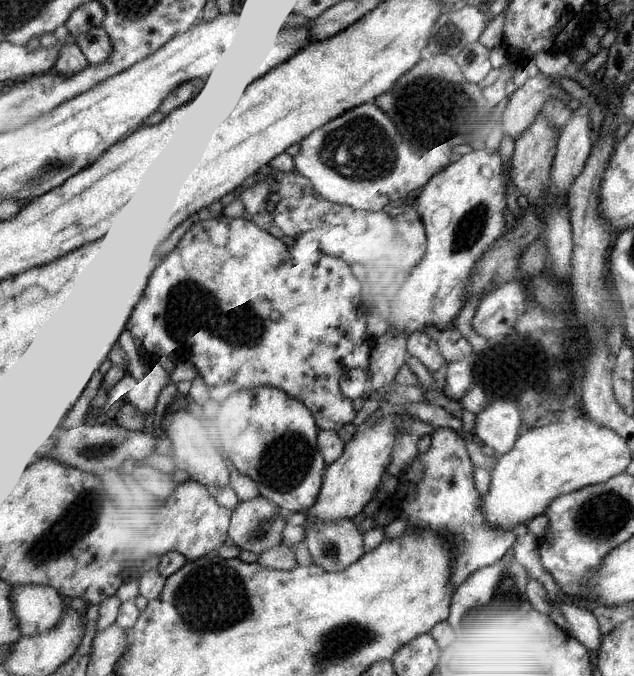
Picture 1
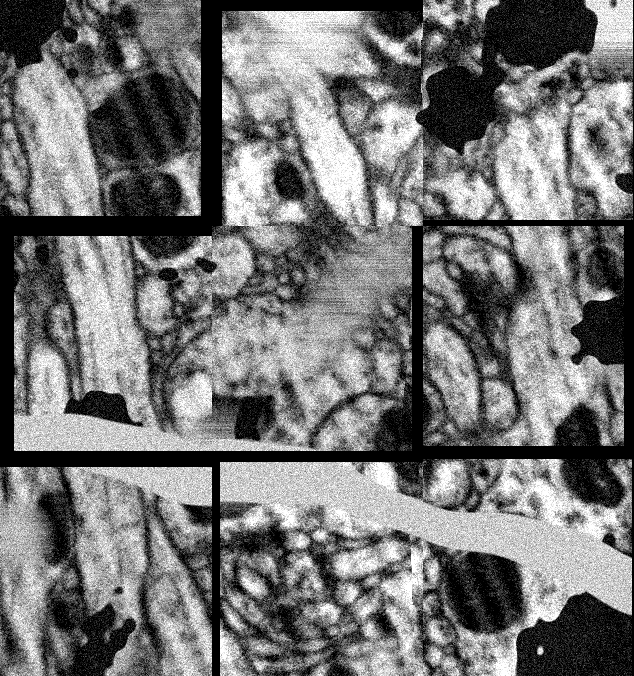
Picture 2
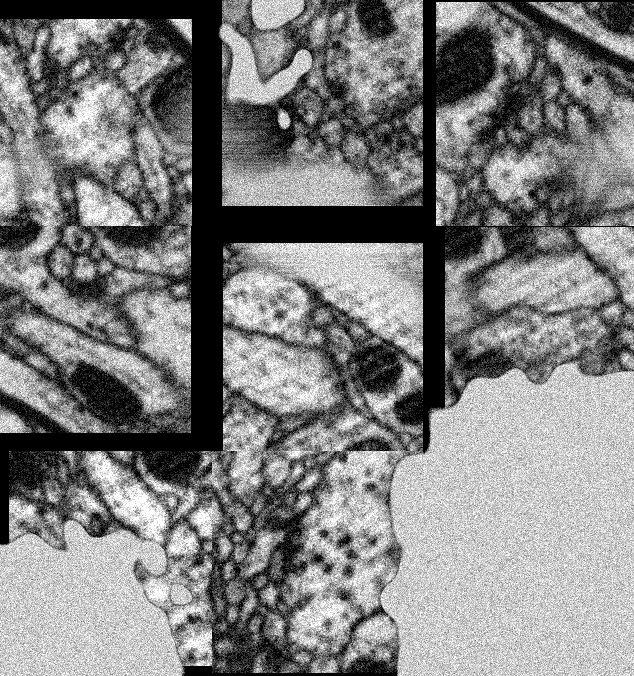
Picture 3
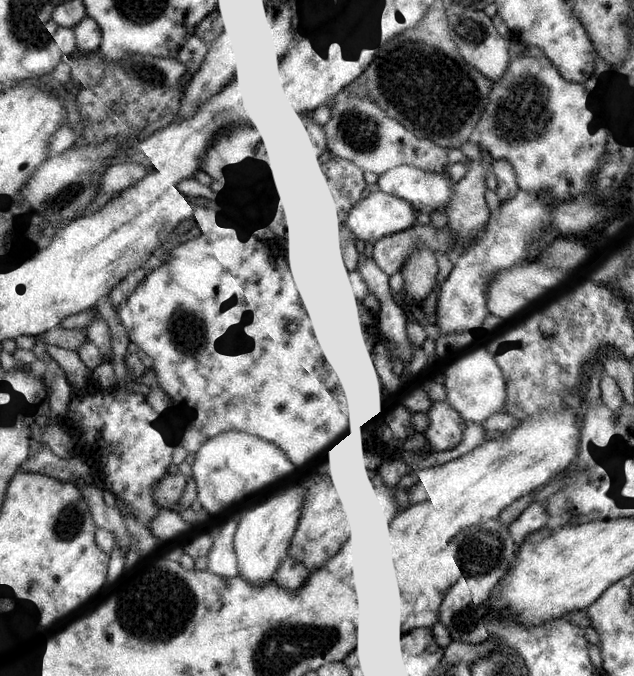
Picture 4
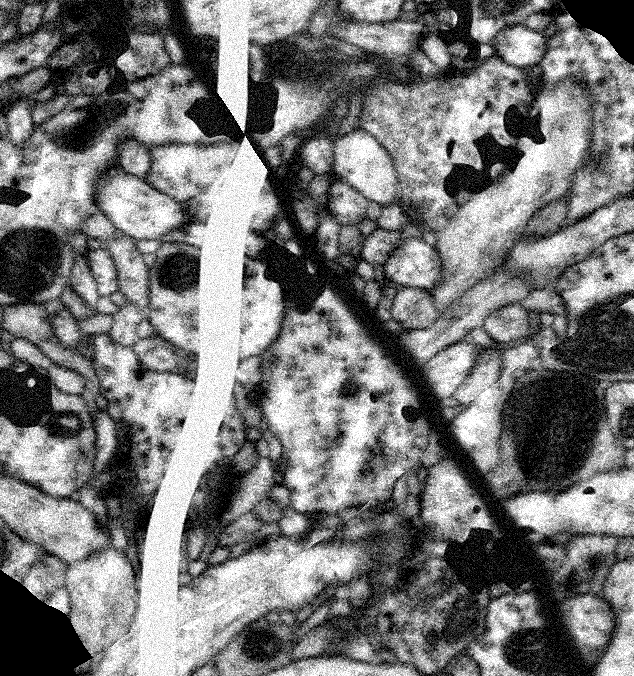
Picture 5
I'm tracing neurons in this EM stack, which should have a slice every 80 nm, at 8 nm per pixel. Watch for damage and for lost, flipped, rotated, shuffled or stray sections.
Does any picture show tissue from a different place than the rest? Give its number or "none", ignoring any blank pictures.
none

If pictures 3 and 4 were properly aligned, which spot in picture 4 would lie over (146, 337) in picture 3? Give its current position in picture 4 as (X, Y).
(20, 142)

